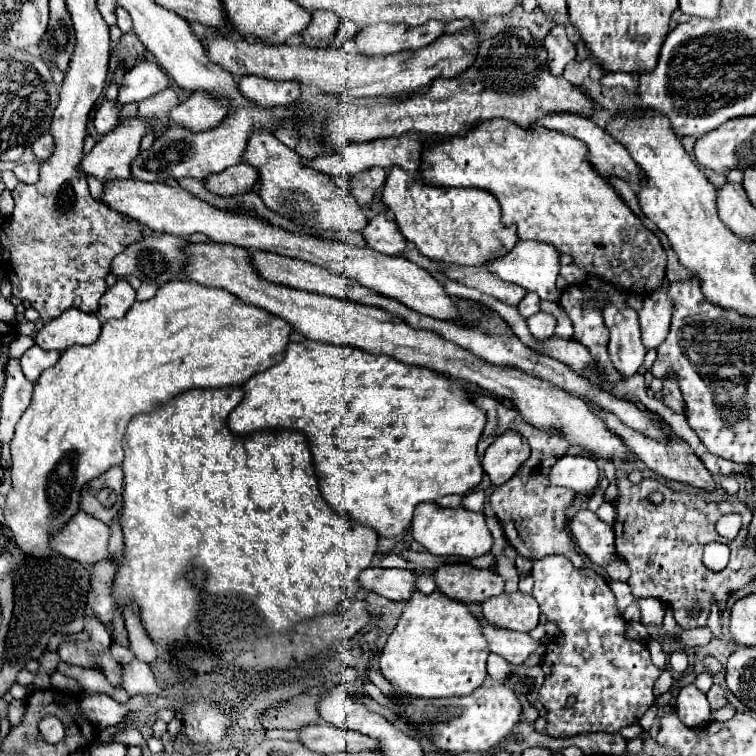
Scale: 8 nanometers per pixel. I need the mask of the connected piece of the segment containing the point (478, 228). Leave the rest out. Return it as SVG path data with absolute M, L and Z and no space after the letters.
M392 167L386 183L384 183L384 195L382 195L384 205L394 213L396 223L400 233L414 243L414 247L428 259L440 259L456 265L482 265L492 251L508 251L516 237L516 227L504 227L500 217L500 203L498 199L492 199L488 191L484 189L470 189L470 187L436 187L436 185L426 185L422 179L408 177L402 167Z

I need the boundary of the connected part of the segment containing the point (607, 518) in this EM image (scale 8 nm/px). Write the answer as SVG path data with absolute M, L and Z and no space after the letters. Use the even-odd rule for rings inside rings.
M602 503L600 509L596 511L596 515L598 515L604 523L612 525L612 523L614 523L614 517L616 517L616 509L614 509L610 503Z

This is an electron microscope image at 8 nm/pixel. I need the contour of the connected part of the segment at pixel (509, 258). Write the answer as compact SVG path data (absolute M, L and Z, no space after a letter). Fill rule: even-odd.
M518 241L508 253L488 259L484 267L508 283L516 283L526 291L538 293L540 299L556 301L556 295L560 295L556 289L556 277L560 269L558 261L560 261L560 253L556 253L554 247L546 243L538 243L538 241Z

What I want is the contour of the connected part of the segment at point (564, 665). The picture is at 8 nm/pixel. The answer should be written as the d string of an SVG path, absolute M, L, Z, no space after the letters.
M550 555L534 561L532 567L534 589L540 611L558 625L560 633L546 647L546 657L542 669L548 669L544 685L540 689L540 703L548 709L546 733L550 737L574 737L580 733L618 733L622 727L638 723L642 715L654 703L654 681L660 669L652 663L650 651L642 641L626 637L626 621L618 611L616 597L610 591L606 579L592 569L576 569L568 559L560 555Z

